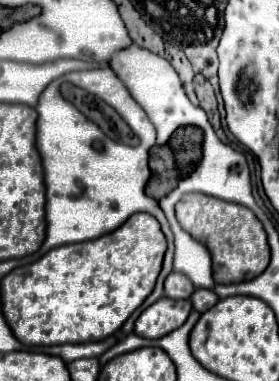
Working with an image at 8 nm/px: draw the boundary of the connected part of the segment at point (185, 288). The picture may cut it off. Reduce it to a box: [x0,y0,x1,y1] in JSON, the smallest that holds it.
[164,273,194,299]

